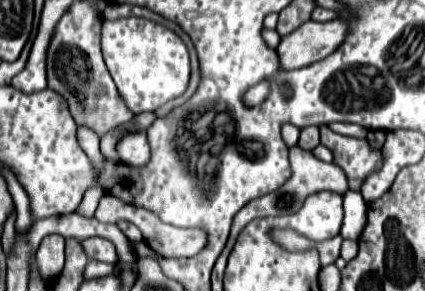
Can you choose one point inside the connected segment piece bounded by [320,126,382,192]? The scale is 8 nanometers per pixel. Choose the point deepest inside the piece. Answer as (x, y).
(356, 157)

